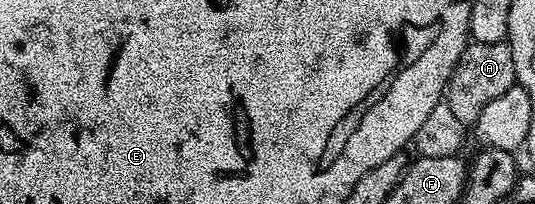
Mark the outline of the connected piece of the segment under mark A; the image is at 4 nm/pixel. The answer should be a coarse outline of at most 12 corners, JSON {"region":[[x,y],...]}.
{"region":[[507,40],[464,48],[446,100],[455,118],[478,115],[516,84]]}

